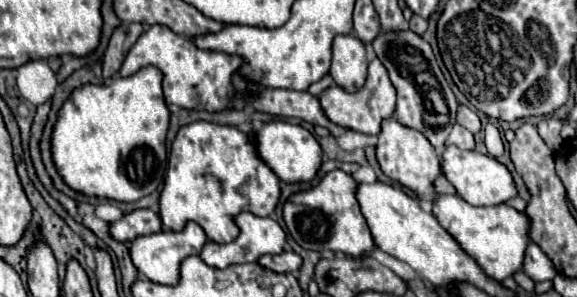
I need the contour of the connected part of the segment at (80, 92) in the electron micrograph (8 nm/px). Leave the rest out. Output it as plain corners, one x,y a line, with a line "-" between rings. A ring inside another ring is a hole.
144,67
130,77
118,77
110,85
76,87
58,111
52,127
50,153
58,175
76,193
114,201
138,201
160,187
166,173
168,107
162,95
162,75
156,67

